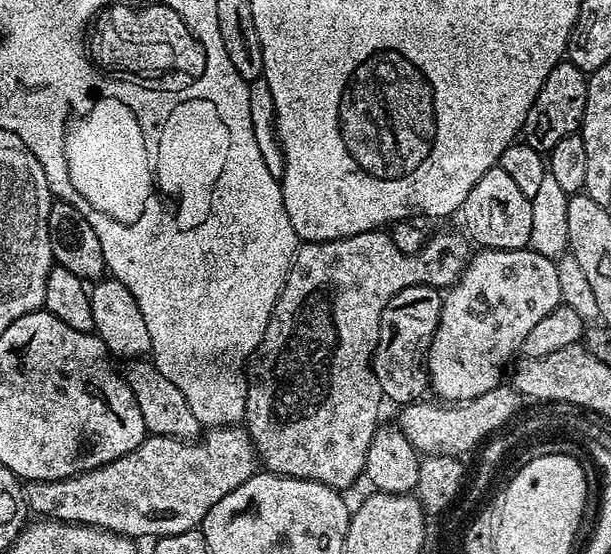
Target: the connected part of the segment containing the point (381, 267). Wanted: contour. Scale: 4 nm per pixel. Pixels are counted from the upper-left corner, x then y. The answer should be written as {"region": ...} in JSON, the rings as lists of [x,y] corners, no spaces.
{"region":[[[372,231],[353,235],[336,241],[308,241],[300,244],[299,250],[291,264],[289,275],[283,284],[281,295],[273,307],[273,315],[269,319],[269,327],[265,327],[265,335],[261,343],[255,348],[255,352],[249,362],[247,375],[247,415],[245,428],[251,436],[251,442],[255,445],[255,451],[262,468],[269,473],[278,473],[280,477],[296,477],[302,481],[316,481],[322,485],[328,485],[331,489],[347,491],[358,477],[364,476],[367,467],[367,452],[369,443],[373,439],[379,417],[379,404],[384,404],[385,398],[381,387],[377,383],[375,369],[371,365],[371,359],[375,355],[375,348],[379,342],[379,328],[381,327],[381,315],[384,307],[389,303],[397,291],[414,285],[434,285],[436,289],[443,291],[455,284],[463,273],[464,267],[473,256],[472,246],[468,238],[462,232],[439,233],[428,240],[427,245],[417,255],[405,255],[397,251],[390,235],[383,231]]]}

